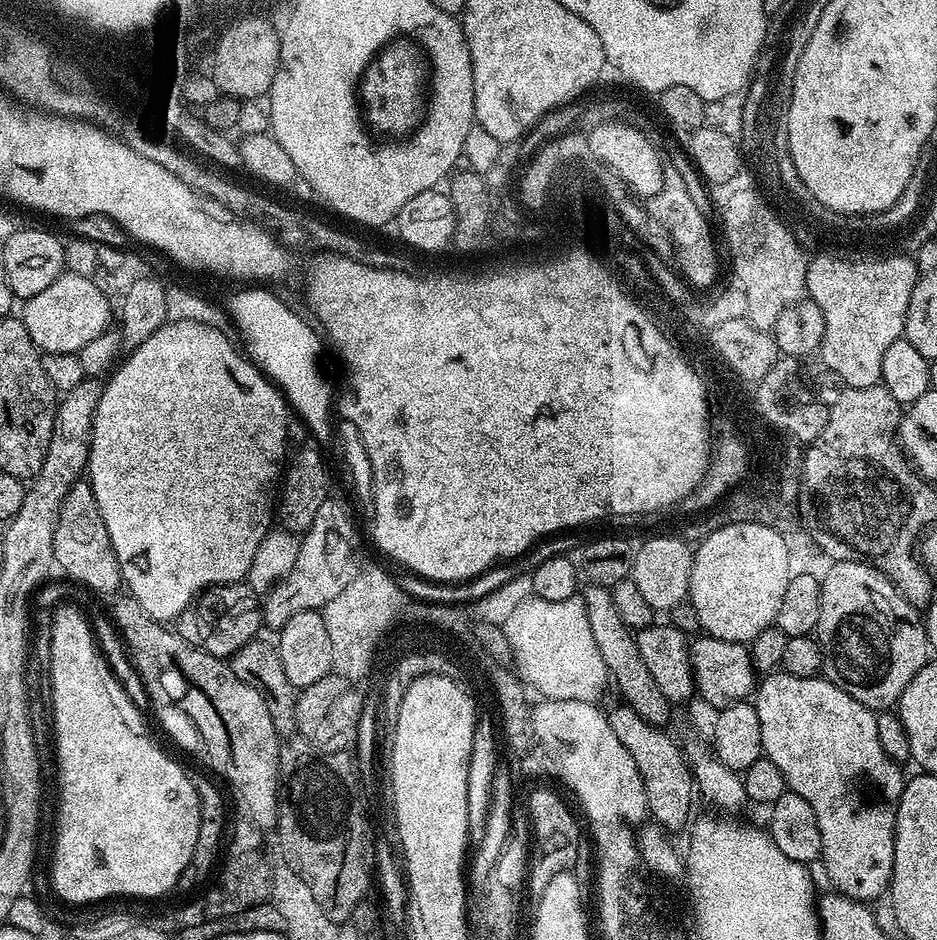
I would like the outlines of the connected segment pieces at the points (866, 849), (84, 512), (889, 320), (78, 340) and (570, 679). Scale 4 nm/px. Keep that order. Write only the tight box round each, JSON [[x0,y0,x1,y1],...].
[[754,670,906,902],[54,479,121,593],[803,255,917,388],[22,273,114,354],[508,619,609,702]]

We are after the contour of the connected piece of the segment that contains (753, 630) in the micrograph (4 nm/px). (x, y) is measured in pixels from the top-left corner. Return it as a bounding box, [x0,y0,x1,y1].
[688,522,792,644]

